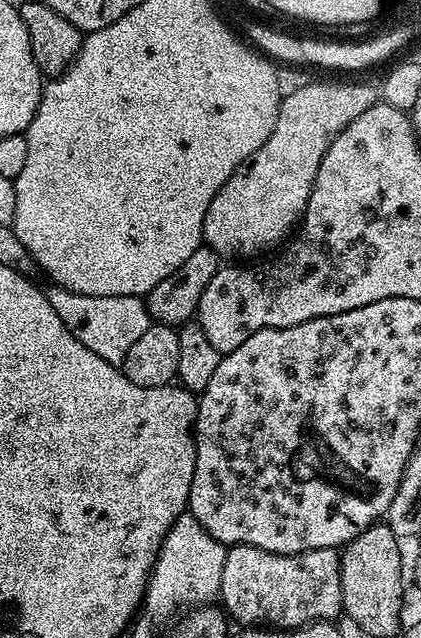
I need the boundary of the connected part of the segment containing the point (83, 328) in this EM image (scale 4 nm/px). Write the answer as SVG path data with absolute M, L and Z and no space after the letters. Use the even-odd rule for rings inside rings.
M56 286L51 290L48 291L48 298L65 328L106 362L121 364L129 348L144 335L153 322L146 303L140 297L85 296Z

